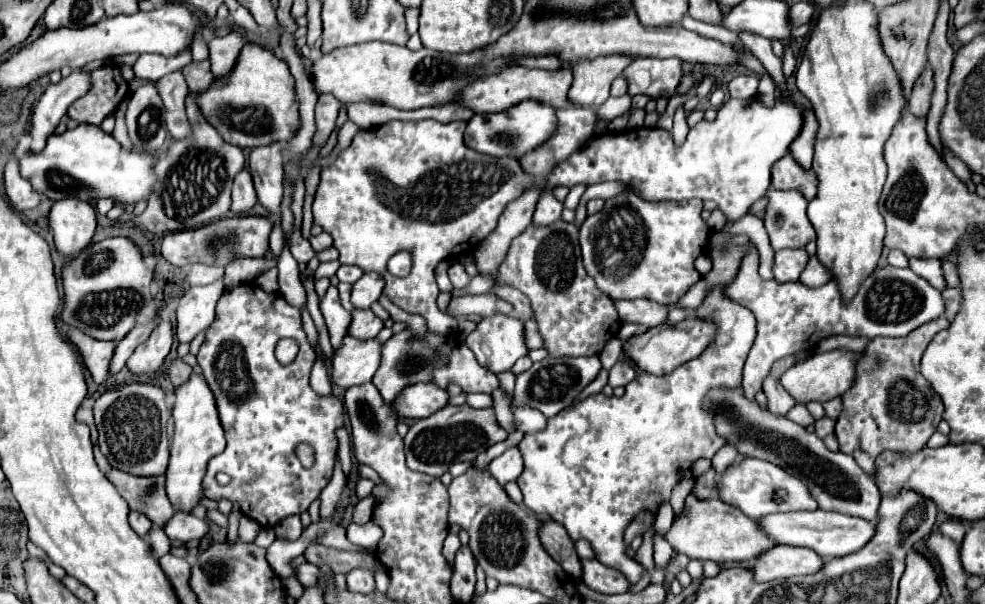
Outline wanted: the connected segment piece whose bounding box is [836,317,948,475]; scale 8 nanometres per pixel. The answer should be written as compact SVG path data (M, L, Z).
M940 317L920 325L906 337L874 337L864 349L856 383L842 395L844 409L836 421L836 437L840 451L852 455L868 475L874 473L874 459L882 451L918 451L942 421L942 399L920 375L920 357L932 337L946 327L948 319Z

